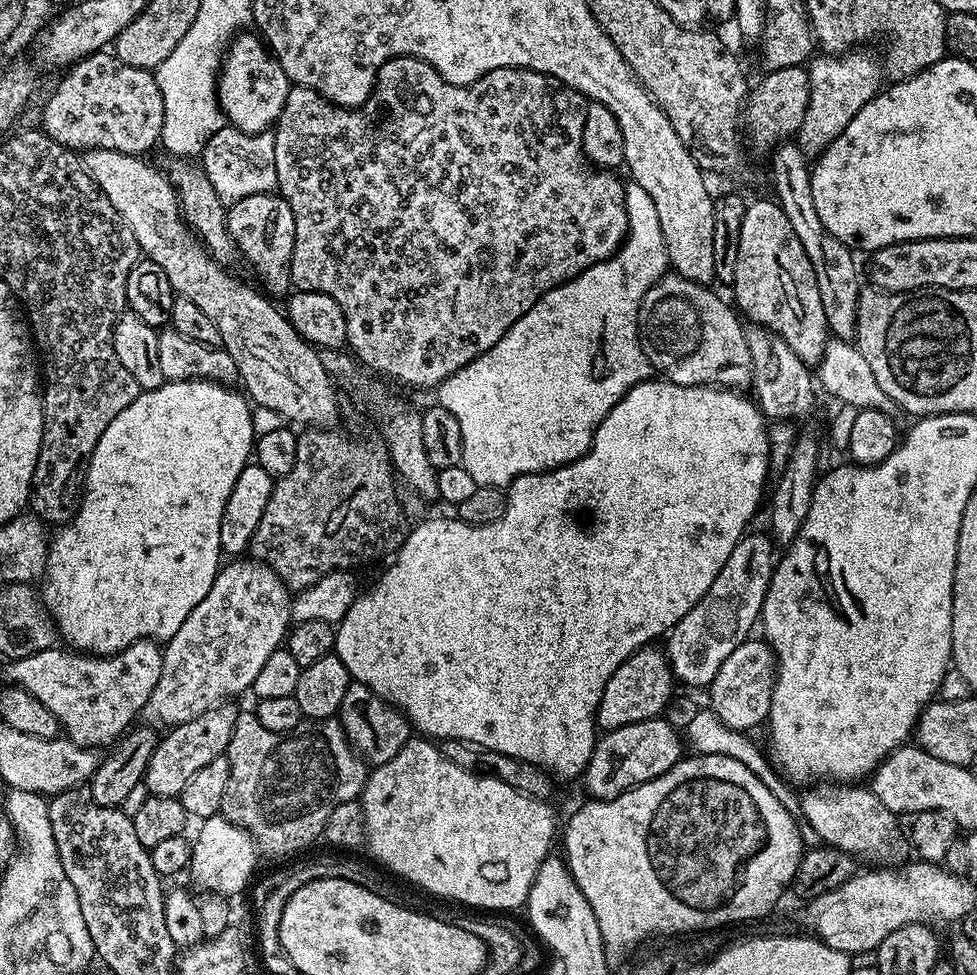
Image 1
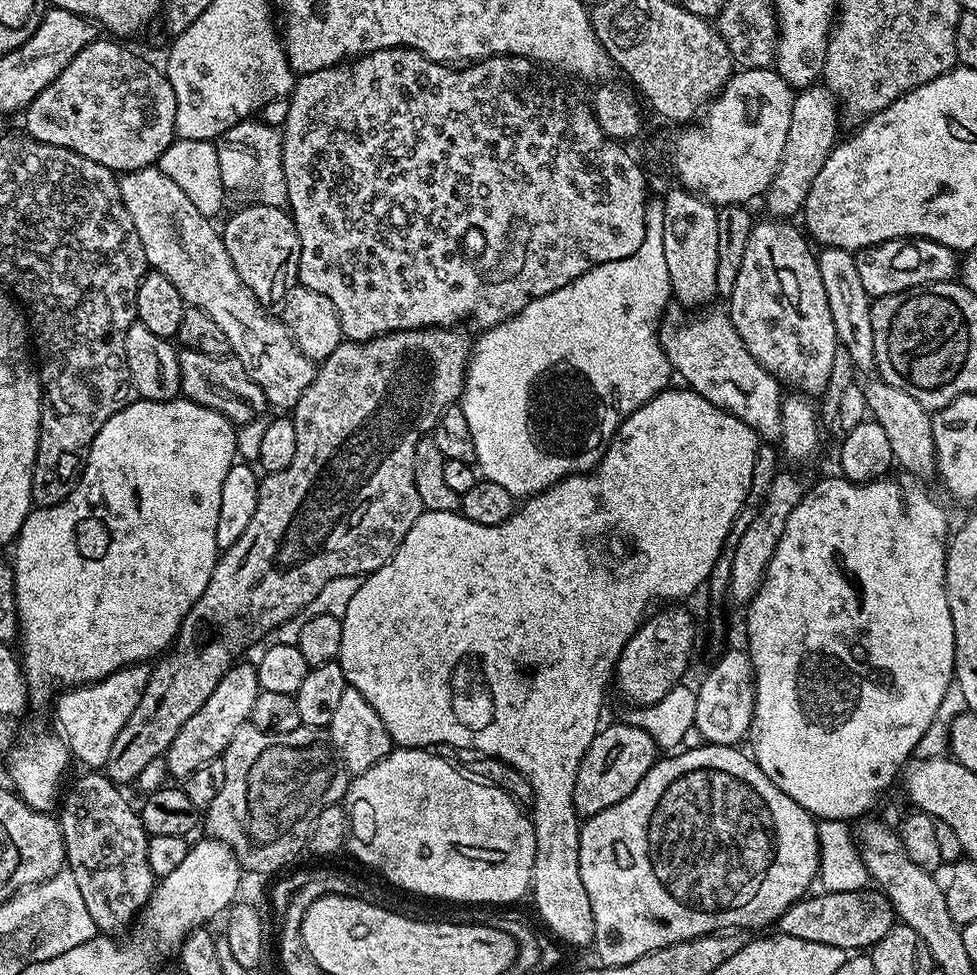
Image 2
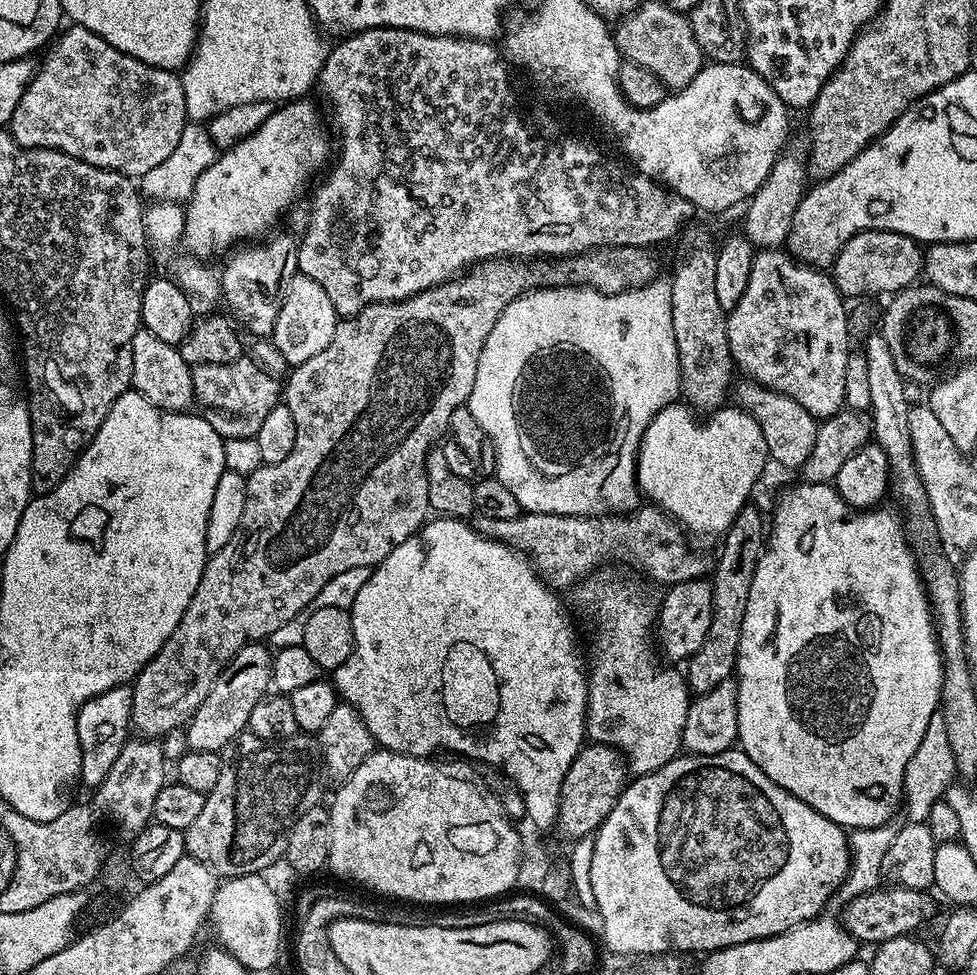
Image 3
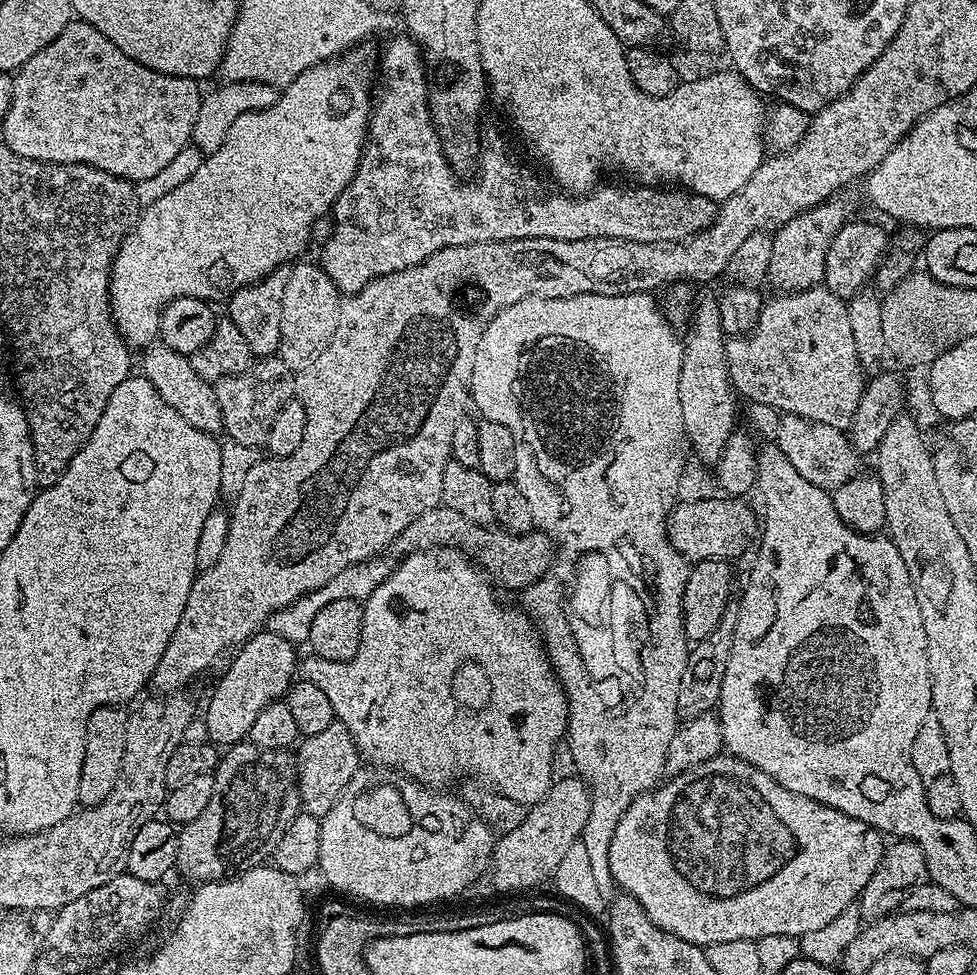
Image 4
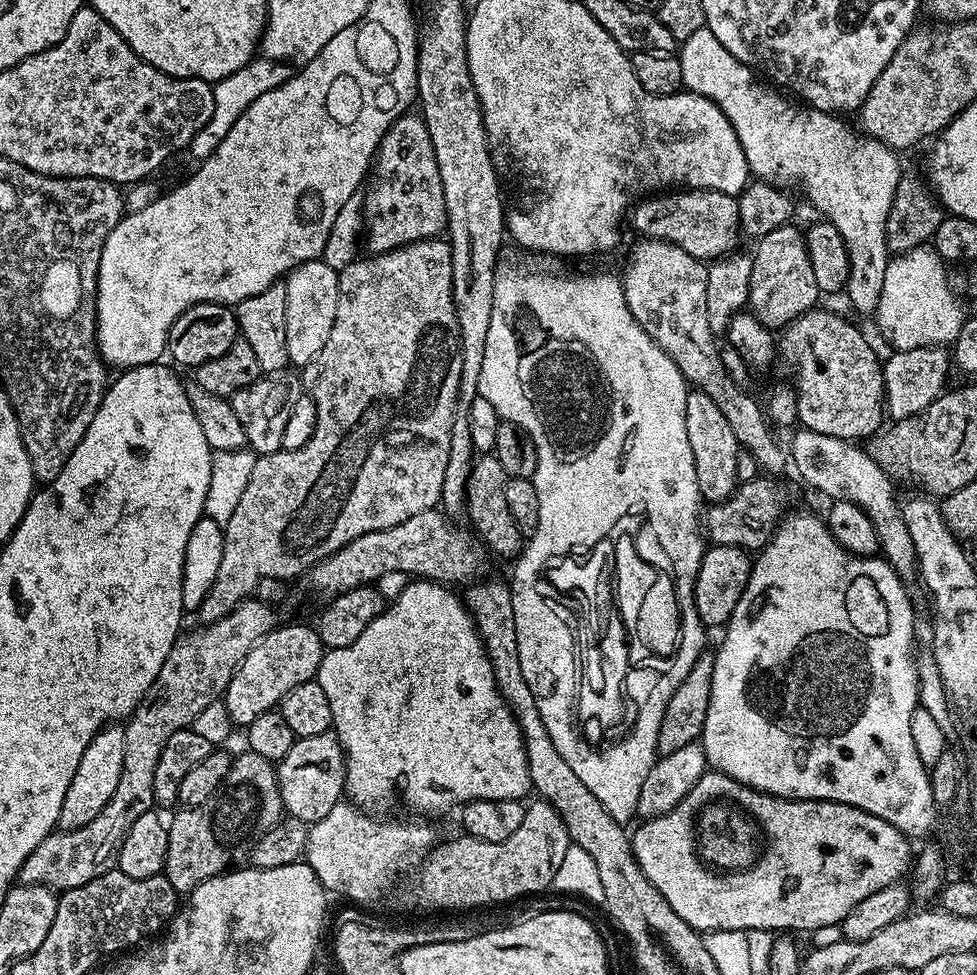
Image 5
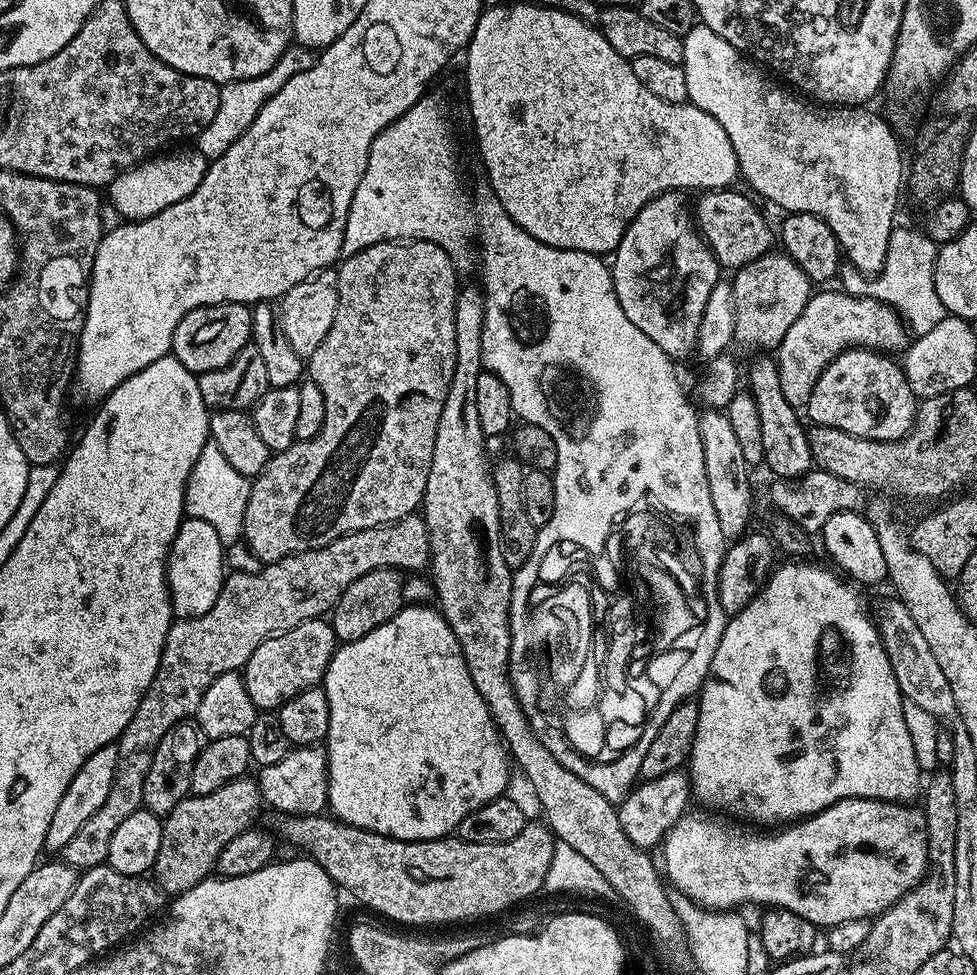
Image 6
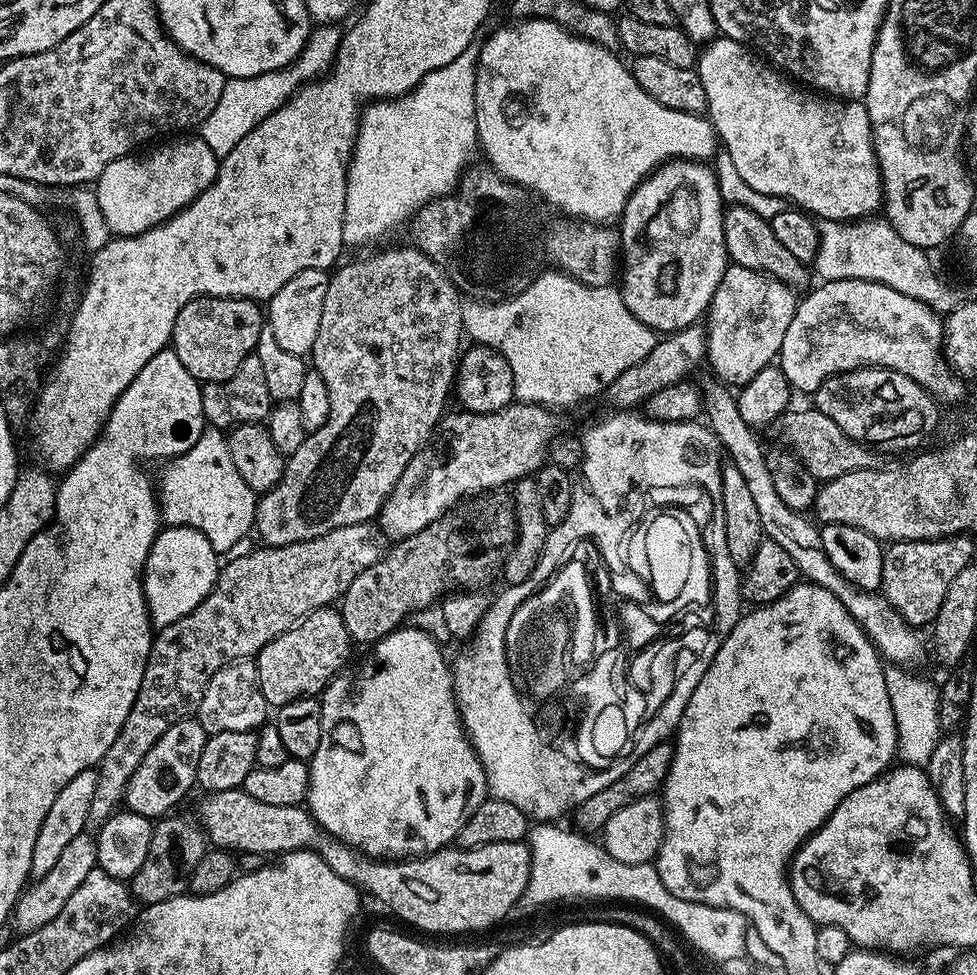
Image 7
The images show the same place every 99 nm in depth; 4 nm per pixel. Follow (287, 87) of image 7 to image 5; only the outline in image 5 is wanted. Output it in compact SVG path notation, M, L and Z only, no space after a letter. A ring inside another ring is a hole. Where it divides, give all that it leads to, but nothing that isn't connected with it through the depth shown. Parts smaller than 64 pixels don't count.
M264 56L252 59L249 64L242 66L242 70L234 70L234 74L215 81L212 84L214 114L210 114L210 122L206 122L206 126L202 126L202 130L198 130L198 134L194 134L190 145L193 161L199 162L210 158L210 154L214 154L214 150L218 150L218 142L222 142L222 138L226 138L226 134L230 134L230 126L234 126L234 122L238 122L238 118L242 118L242 110L246 110L246 106L250 106L250 102L262 98L262 94L266 94L266 90L274 90L278 86L282 86L282 82L289 80L293 74L294 68L291 63L271 60Z

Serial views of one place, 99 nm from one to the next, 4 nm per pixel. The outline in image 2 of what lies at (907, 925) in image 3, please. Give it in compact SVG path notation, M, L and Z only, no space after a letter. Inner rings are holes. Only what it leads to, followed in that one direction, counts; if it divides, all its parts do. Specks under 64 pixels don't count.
M863 890L858 892L832 892L821 891L820 896L815 894L792 904L777 918L775 931L781 936L802 938L806 942L822 942L826 946L838 946L845 950L868 950L873 944L886 938L886 934L897 923L898 917L893 911L892 903L888 897L879 890Z

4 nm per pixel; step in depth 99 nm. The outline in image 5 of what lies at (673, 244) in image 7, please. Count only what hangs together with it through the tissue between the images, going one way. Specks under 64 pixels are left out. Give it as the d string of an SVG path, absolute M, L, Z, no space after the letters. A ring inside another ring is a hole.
M665 240L639 241L632 248L632 261L622 275L624 297L630 306L630 314L654 338L654 342L678 366L685 380L693 389L710 394L722 414L726 414L726 422L730 422L730 430L734 430L734 438L738 438L741 449L752 455L759 467L765 472L780 472L786 468L786 452L776 445L776 440L764 427L769 427L770 420L760 409L760 404L741 385L730 378L720 357L721 345L716 345L717 333L710 330L710 318L706 306L706 278L708 264L696 260L686 250L674 246Z

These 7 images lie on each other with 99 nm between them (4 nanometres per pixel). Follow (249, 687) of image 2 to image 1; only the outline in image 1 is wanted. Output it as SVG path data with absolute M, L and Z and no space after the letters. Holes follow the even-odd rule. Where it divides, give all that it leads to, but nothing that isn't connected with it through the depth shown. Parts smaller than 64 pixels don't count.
M221 706L206 710L206 714L198 714L185 724L169 727L165 736L161 735L156 741L156 749L148 763L148 771L144 774L143 782L153 796L179 797L182 786L197 770L202 770L213 758L225 755L228 743L234 730L234 722L238 715L237 709Z

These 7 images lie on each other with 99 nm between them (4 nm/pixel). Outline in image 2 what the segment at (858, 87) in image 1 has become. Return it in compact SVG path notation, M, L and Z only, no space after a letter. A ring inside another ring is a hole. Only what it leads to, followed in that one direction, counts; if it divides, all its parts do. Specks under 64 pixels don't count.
M824 86L801 88L793 95L790 110L790 130L786 133L786 147L782 149L782 158L778 162L778 170L768 187L762 203L768 207L767 215L772 218L792 218L804 207L810 194L810 186L814 186L814 178L818 178L818 170L826 166L826 158L838 143L836 127L841 127L842 117L838 111L836 97Z

